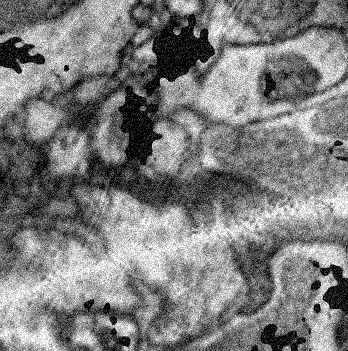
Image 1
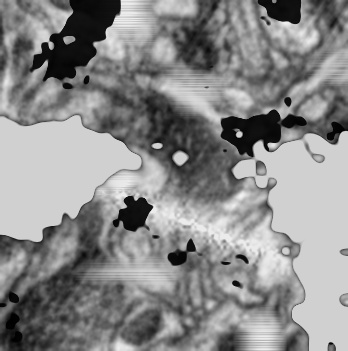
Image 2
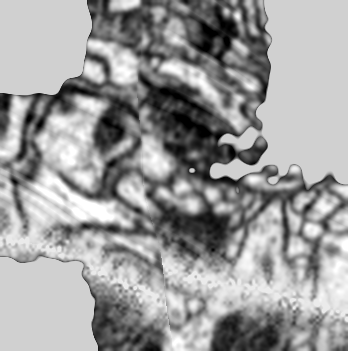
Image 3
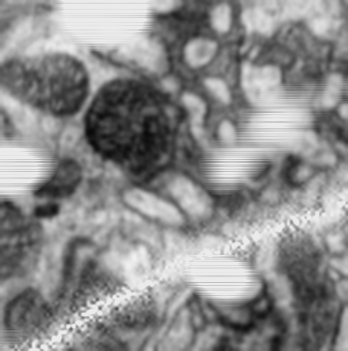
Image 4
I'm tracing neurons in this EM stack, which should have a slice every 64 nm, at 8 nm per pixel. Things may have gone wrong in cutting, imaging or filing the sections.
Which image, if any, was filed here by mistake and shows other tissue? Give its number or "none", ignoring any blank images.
1

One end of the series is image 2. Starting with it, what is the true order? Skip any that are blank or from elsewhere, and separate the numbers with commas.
2, 3, 4

